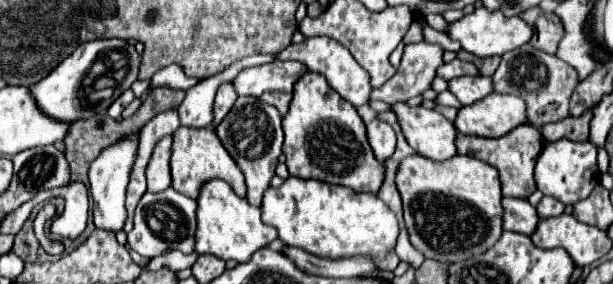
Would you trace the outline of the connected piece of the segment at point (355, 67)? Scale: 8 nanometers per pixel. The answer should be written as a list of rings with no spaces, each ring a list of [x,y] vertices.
[[[320,36],[320,38],[308,38],[300,44],[290,44],[286,50],[282,50],[278,54],[280,60],[298,60],[302,64],[306,64],[310,70],[326,76],[326,80],[332,84],[332,88],[344,98],[348,100],[352,106],[362,106],[368,102],[370,98],[370,92],[372,92],[372,86],[370,86],[370,80],[368,80],[368,74],[364,72],[364,68],[360,68],[360,64],[356,64],[356,60],[352,58],[352,54],[342,46],[338,44],[336,40],[332,38],[326,38],[326,36]]]

